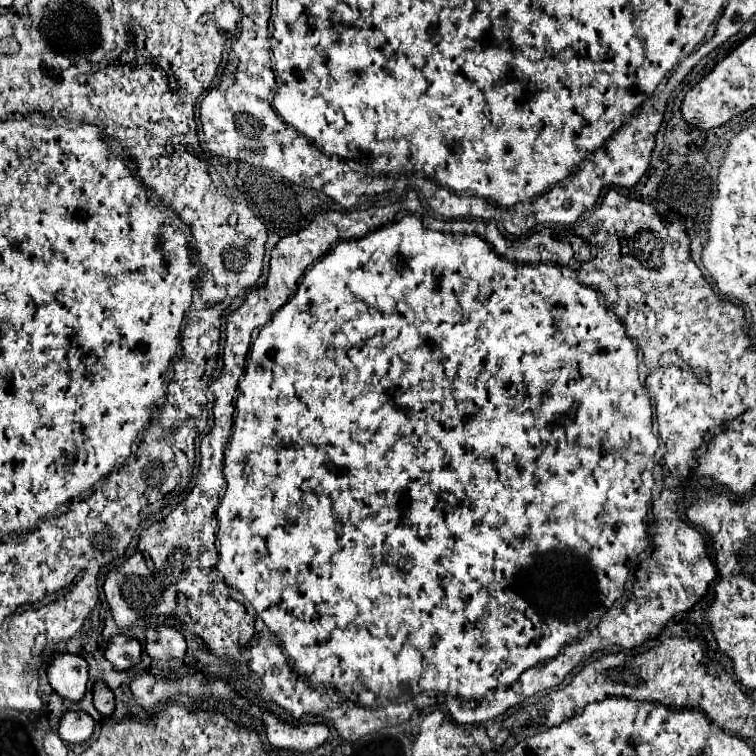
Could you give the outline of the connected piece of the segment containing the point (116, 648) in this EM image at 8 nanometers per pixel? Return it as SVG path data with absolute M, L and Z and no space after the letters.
M116 635L110 639L104 655L118 671L128 671L140 663L142 645L132 637Z

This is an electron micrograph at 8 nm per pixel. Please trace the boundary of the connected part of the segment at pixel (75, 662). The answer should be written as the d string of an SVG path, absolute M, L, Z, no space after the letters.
M58 655L50 661L48 679L52 689L66 701L78 703L86 693L88 663L80 655Z

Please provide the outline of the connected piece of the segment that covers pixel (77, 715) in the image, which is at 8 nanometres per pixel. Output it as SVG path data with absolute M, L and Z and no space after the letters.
M68 711L60 717L58 735L66 743L84 743L94 733L94 719L82 711Z

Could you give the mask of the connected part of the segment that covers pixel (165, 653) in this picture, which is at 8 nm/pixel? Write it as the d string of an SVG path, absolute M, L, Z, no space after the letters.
M154 625L146 629L146 651L156 665L162 665L172 659L182 659L186 655L186 641L176 629Z

